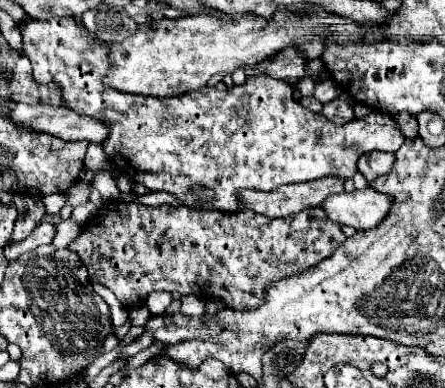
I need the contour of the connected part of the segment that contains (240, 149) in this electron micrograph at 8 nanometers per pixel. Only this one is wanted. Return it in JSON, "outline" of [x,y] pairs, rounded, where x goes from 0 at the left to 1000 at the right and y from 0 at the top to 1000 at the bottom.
{"outline":[[[164,44],[47,54],[43,80],[52,95],[52,137],[74,168],[74,204],[97,219],[133,214],[142,229],[146,271],[155,281],[204,302],[231,302],[231,312],[245,317],[249,353],[231,379],[254,425],[290,451],[301,472],[321,472],[339,492],[375,492],[398,503],[398,513],[420,534],[438,534],[443,497],[456,482],[483,492],[483,513],[470,523],[470,539],[519,549],[542,539],[533,518],[542,482],[609,492],[640,472],[681,472],[726,456],[789,461],[802,441],[802,410],[816,394],[888,394],[892,379],[901,379],[901,369],[910,363],[897,322],[870,291],[838,286],[829,302],[793,307],[775,322],[753,322],[739,317],[730,296],[703,291],[699,281],[685,281],[672,260],[663,260],[649,214],[631,214],[627,204],[596,193],[564,198],[542,224],[515,229],[506,224],[506,214],[488,214],[483,224],[456,224],[402,250],[321,250],[272,240],[231,214],[231,198],[245,188],[245,137],[227,111],[200,106],[200,80],[187,64],[169,59]]]}

